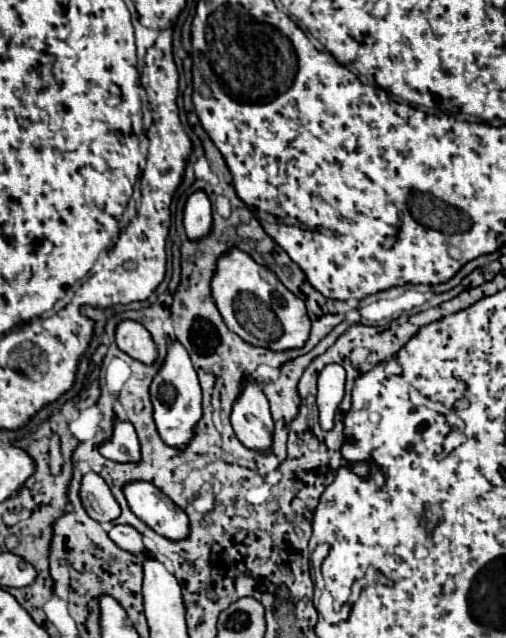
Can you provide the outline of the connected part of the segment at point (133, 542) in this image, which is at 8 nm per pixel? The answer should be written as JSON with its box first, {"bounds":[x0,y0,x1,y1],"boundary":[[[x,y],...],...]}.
{"bounds":[108,524,144,554],"boundary":[[[114,524],[112,530],[108,532],[108,536],[124,550],[132,552],[132,554],[142,554],[144,544],[142,544],[142,536],[128,524]]]}

